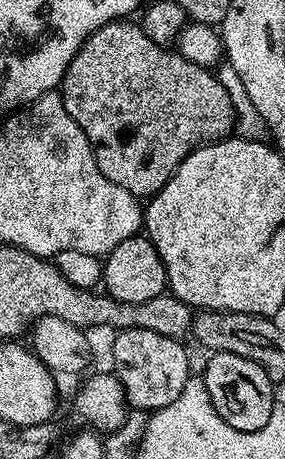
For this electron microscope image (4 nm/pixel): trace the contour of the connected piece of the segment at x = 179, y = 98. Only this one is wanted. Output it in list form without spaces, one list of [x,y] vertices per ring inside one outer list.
[[[133,20],[108,22],[79,48],[67,68],[59,93],[93,149],[99,172],[112,183],[136,196],[152,196],[193,150],[209,142],[220,142],[234,133],[237,117],[227,88],[212,69],[183,60],[176,49],[155,44]]]

